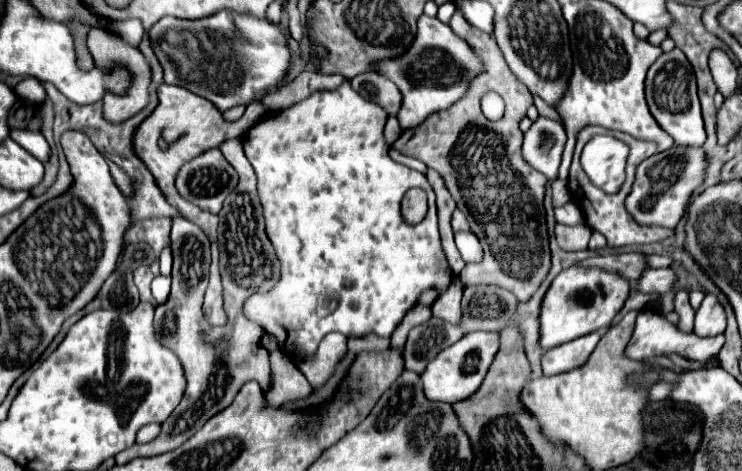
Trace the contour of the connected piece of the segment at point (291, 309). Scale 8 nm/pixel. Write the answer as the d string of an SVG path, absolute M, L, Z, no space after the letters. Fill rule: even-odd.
M346 80L340 88L336 90L324 90L324 92L316 92L310 98L280 110L276 114L272 114L270 118L266 118L264 122L260 122L258 126L254 126L248 136L244 138L244 152L250 160L250 164L256 170L258 176L258 196L260 202L264 206L264 218L266 218L266 232L270 242L276 248L276 254L280 258L282 264L282 278L280 282L274 286L272 292L268 294L252 294L246 300L244 312L248 318L260 322L264 326L264 330L268 334L272 334L280 348L284 352L292 352L292 350L302 350L304 354L314 354L318 348L318 342L328 334L328 332L340 332L344 336L364 336L370 332L376 332L378 336L390 336L394 332L394 328L400 324L400 320L404 318L404 314L416 304L418 296L426 290L426 288L438 288L438 292L444 292L448 288L448 284L452 282L452 272L448 268L446 256L442 252L440 246L440 234L438 234L438 218L436 218L436 204L434 204L434 190L430 188L428 180L424 174L410 170L402 164L396 164L390 156L388 156L388 144L384 140L384 124L386 124L388 114L384 114L384 110L380 110L380 106L376 106L376 102L368 102L364 98L360 98L360 94L356 94L350 86L350 82ZM410 188L422 188L428 194L428 212L426 218L416 224L410 226L402 220L400 216L400 198L404 196L404 192L408 192Z

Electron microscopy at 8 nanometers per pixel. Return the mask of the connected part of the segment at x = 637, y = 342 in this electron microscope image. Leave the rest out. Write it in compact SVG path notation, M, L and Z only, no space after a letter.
M642 310L638 314L636 320L636 328L634 328L634 336L626 348L626 356L634 358L634 360L646 360L646 358L658 358L658 356L668 356L668 354L678 354L680 358L688 360L688 362L706 362L710 358L716 358L724 346L726 338L724 334L718 336L710 336L710 338L700 338L694 332L682 332L678 330L678 326L670 324L664 314L660 312L652 312L652 310Z

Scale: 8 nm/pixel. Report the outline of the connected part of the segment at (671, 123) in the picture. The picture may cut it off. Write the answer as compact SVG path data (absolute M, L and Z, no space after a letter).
M674 48L672 52L664 52L650 66L648 76L646 76L646 100L660 128L666 130L678 146L702 146L706 142L700 102L696 94L696 78L682 50Z

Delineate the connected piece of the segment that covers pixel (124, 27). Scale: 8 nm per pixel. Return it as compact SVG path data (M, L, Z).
M122 20L122 22L116 22L110 32L118 34L130 46L136 46L142 40L142 36L144 36L146 30L144 30L144 26L142 26L140 20Z

